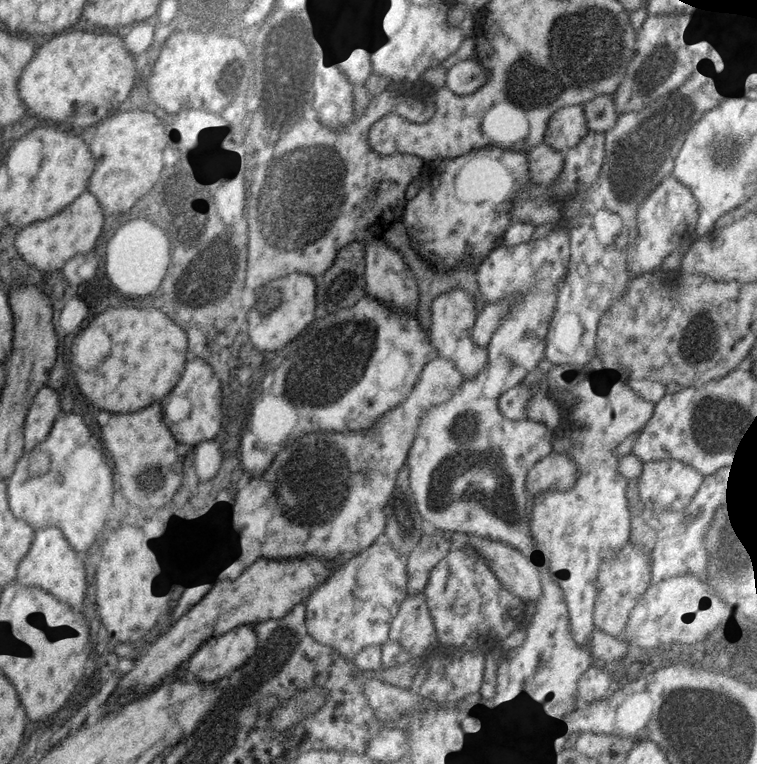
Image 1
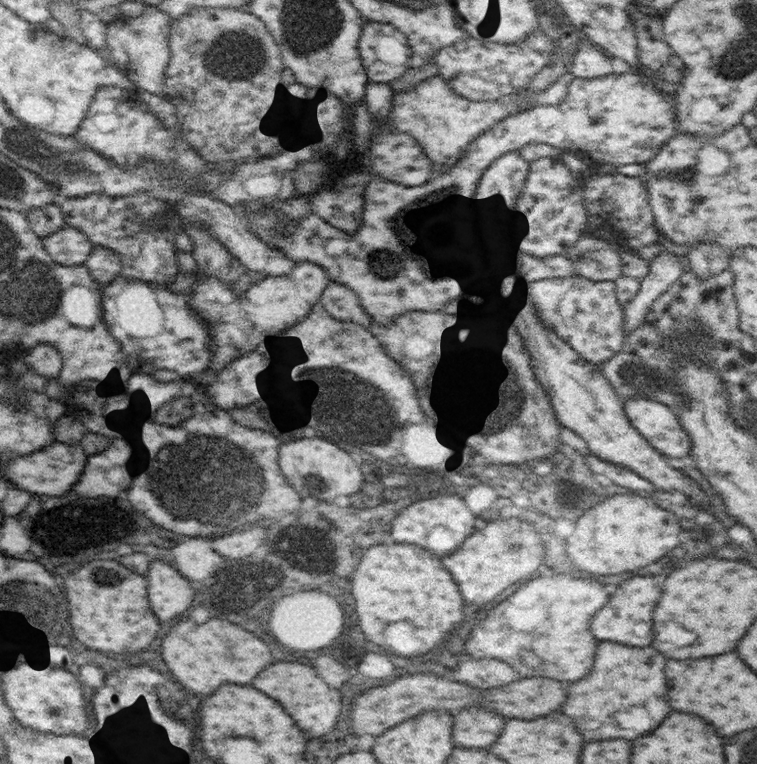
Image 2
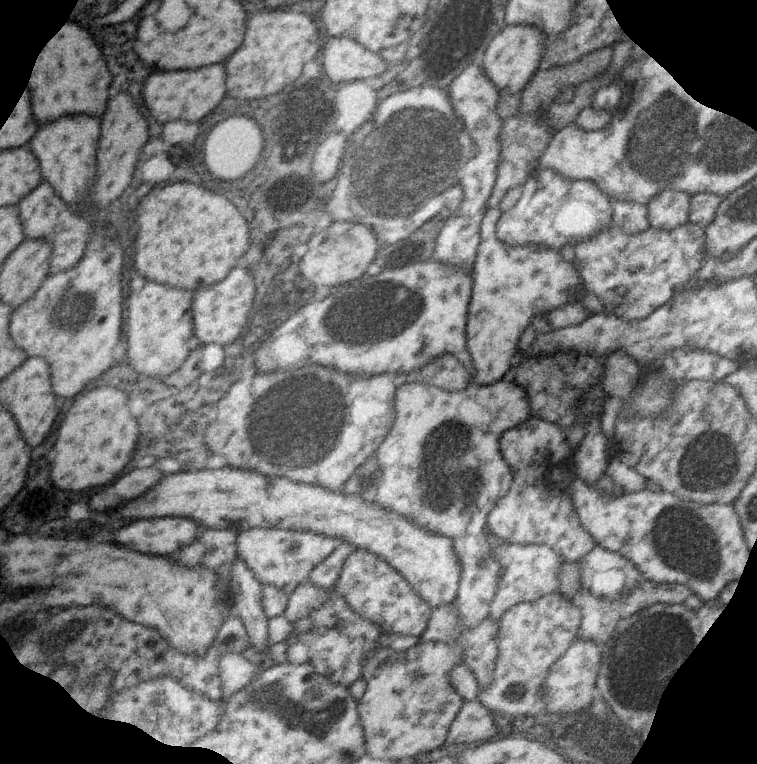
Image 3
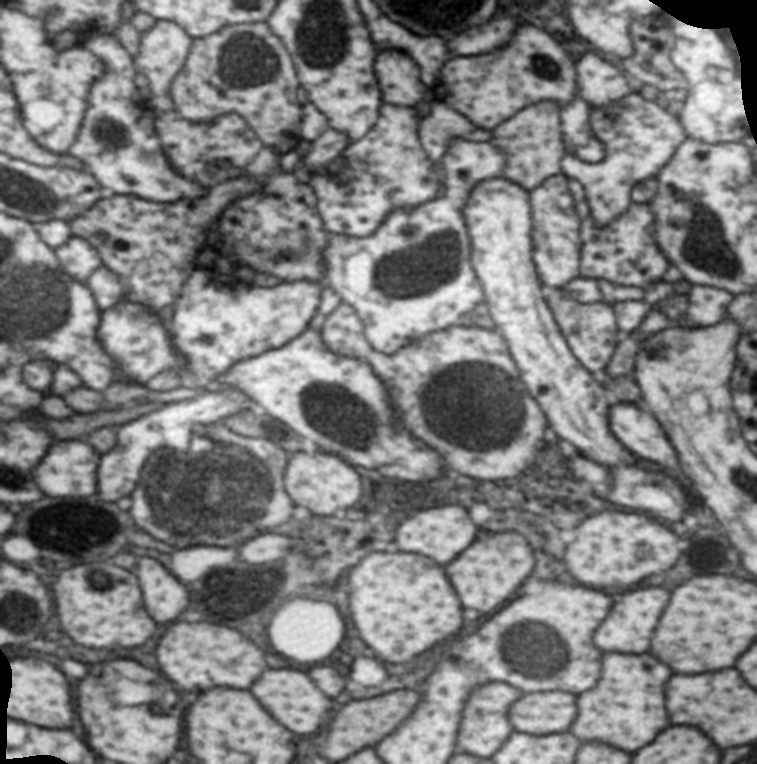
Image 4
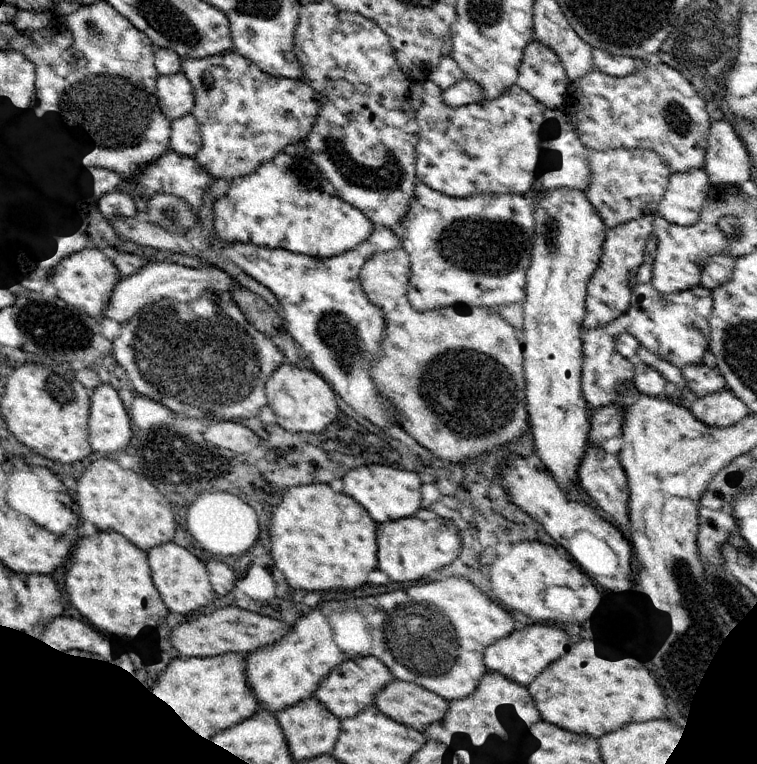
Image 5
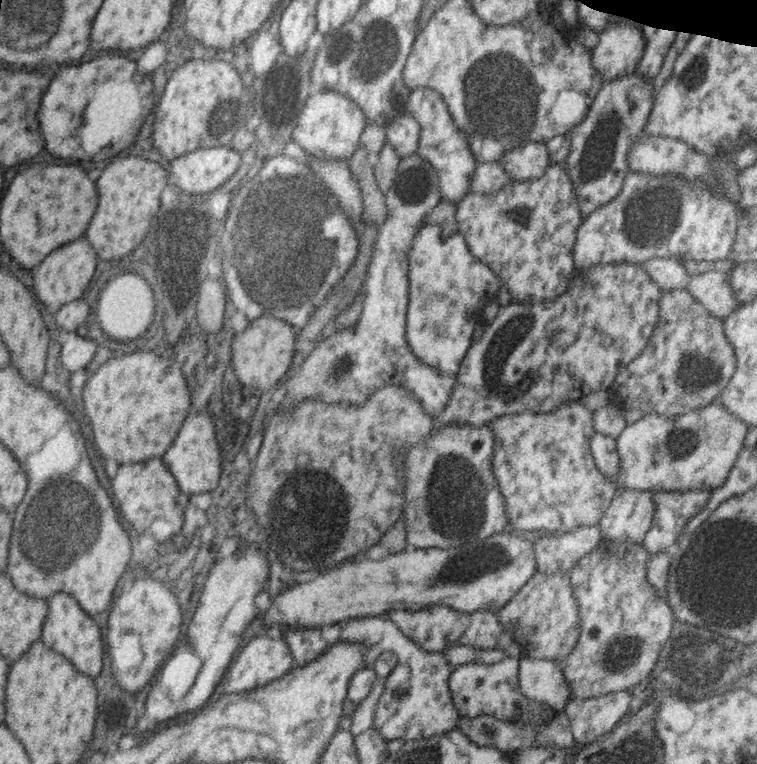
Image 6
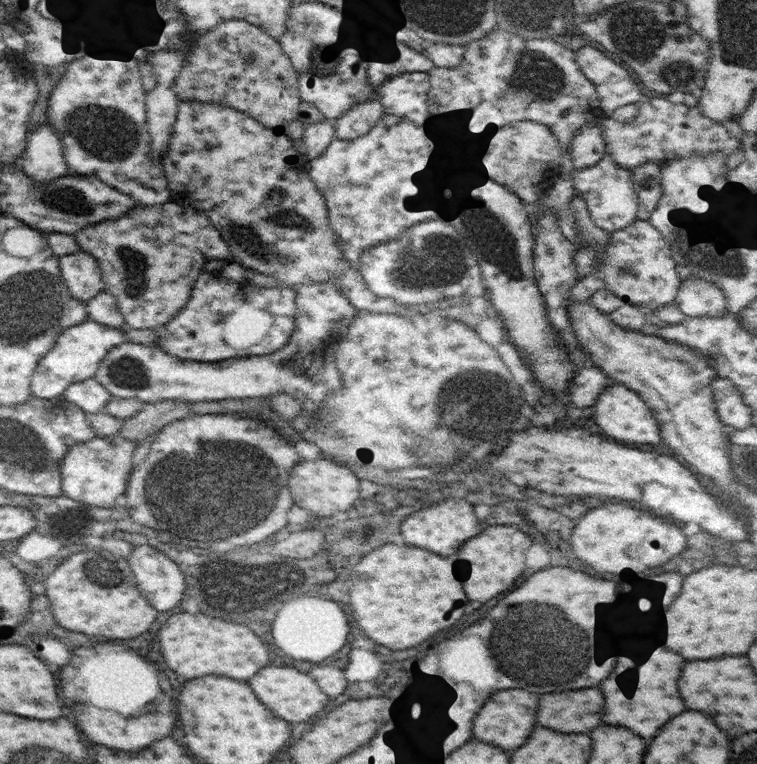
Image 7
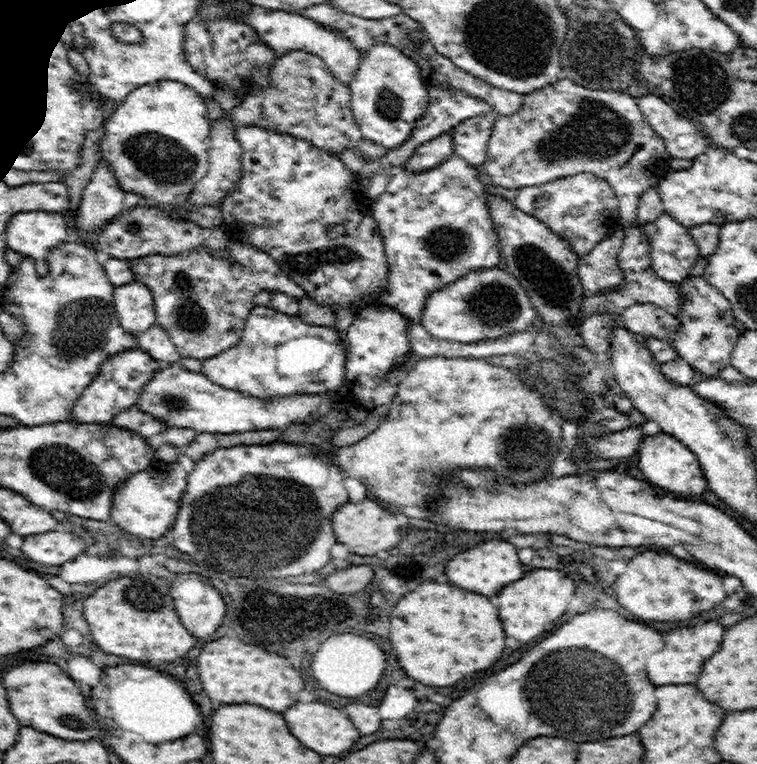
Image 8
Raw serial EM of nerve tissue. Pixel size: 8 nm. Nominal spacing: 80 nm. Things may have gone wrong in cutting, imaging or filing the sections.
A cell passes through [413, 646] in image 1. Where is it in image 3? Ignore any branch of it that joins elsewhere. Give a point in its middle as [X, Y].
[305, 600]

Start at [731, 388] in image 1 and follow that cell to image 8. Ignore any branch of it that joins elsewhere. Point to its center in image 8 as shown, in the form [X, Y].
[389, 96]

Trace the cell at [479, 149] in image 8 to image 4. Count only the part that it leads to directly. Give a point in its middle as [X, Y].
[400, 81]

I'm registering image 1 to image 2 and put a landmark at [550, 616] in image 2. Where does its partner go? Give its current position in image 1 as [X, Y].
[76, 495]

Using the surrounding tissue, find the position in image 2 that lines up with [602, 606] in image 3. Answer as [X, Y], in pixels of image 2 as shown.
[413, 39]

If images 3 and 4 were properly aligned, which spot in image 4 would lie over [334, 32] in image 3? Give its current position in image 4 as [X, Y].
[151, 625]

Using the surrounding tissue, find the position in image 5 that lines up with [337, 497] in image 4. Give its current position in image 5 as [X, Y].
[307, 417]

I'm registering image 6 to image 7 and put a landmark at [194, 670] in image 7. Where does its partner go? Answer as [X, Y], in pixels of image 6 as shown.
[110, 186]

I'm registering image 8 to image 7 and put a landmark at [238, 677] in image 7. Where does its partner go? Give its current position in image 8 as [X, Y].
[273, 710]

